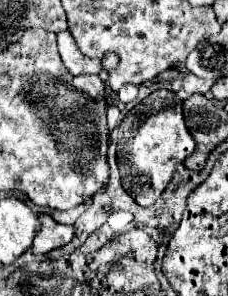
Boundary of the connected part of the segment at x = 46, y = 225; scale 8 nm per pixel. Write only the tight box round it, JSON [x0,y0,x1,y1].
[31,213,73,255]

